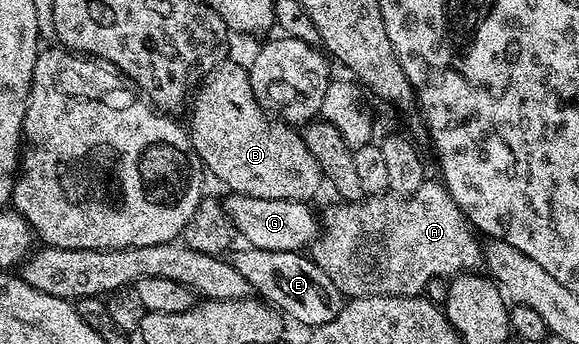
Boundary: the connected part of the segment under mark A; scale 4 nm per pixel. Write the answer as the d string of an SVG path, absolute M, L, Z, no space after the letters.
M426 181L412 195L403 197L391 193L368 195L367 198L359 203L336 201L333 207L325 209L324 215L322 211L322 226L319 228L316 240L311 245L310 258L318 265L318 268L322 269L322 272L326 273L327 277L330 277L344 297L348 299L361 299L362 297L374 297L375 295L420 295L425 290L427 282L434 277L451 280L461 273L475 272L477 270L476 266L481 266L482 243L478 238L477 232L473 230L468 220L460 212L454 197L450 197L450 193L445 189L443 182L435 182Z

